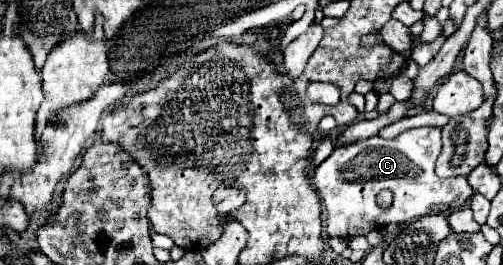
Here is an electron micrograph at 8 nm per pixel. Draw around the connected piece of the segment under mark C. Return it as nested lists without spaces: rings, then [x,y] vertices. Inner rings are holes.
[[[437,127],[407,129],[393,139],[381,139],[375,135],[375,137],[369,137],[367,141],[337,147],[331,153],[331,157],[325,159],[315,169],[315,177],[313,177],[317,193],[321,195],[327,209],[327,233],[331,237],[351,239],[355,235],[367,235],[373,229],[387,227],[389,223],[403,223],[403,221],[419,219],[431,213],[449,213],[449,211],[461,209],[473,195],[473,187],[469,185],[467,177],[439,179],[433,171],[439,153],[441,153],[441,129]],[[381,189],[389,189],[393,193],[393,205],[387,209],[381,209],[375,201],[375,195]]]

